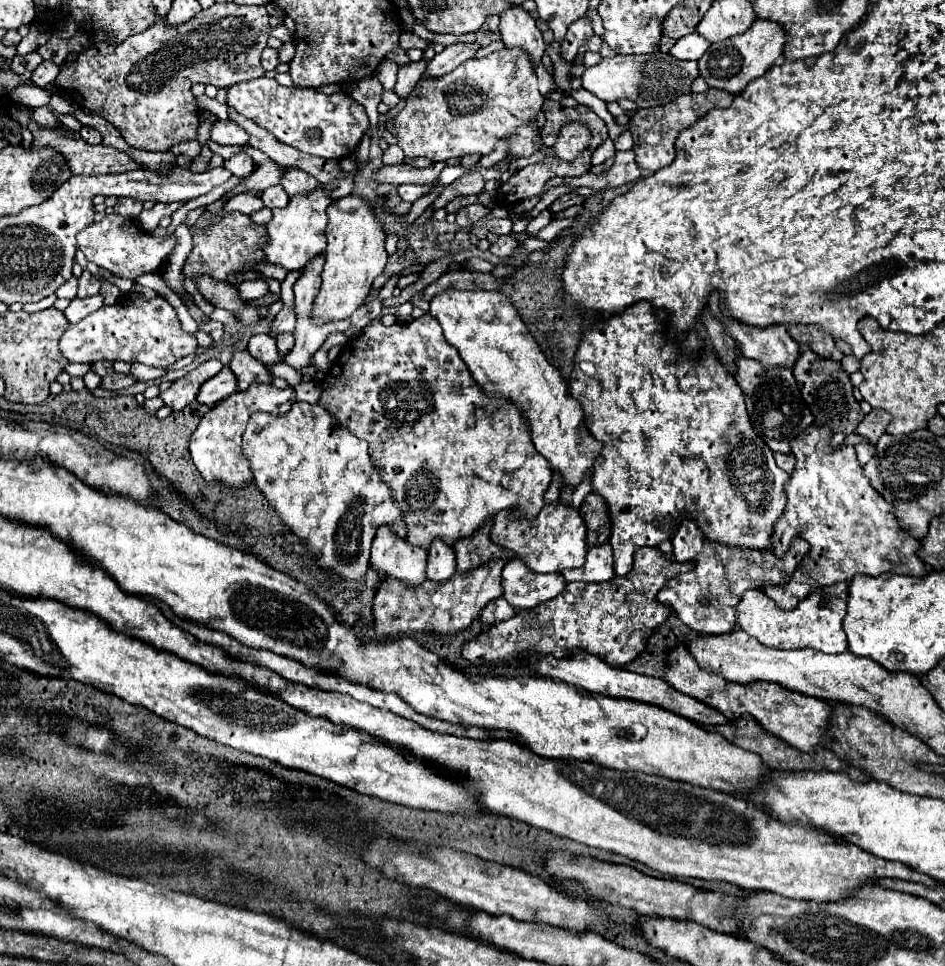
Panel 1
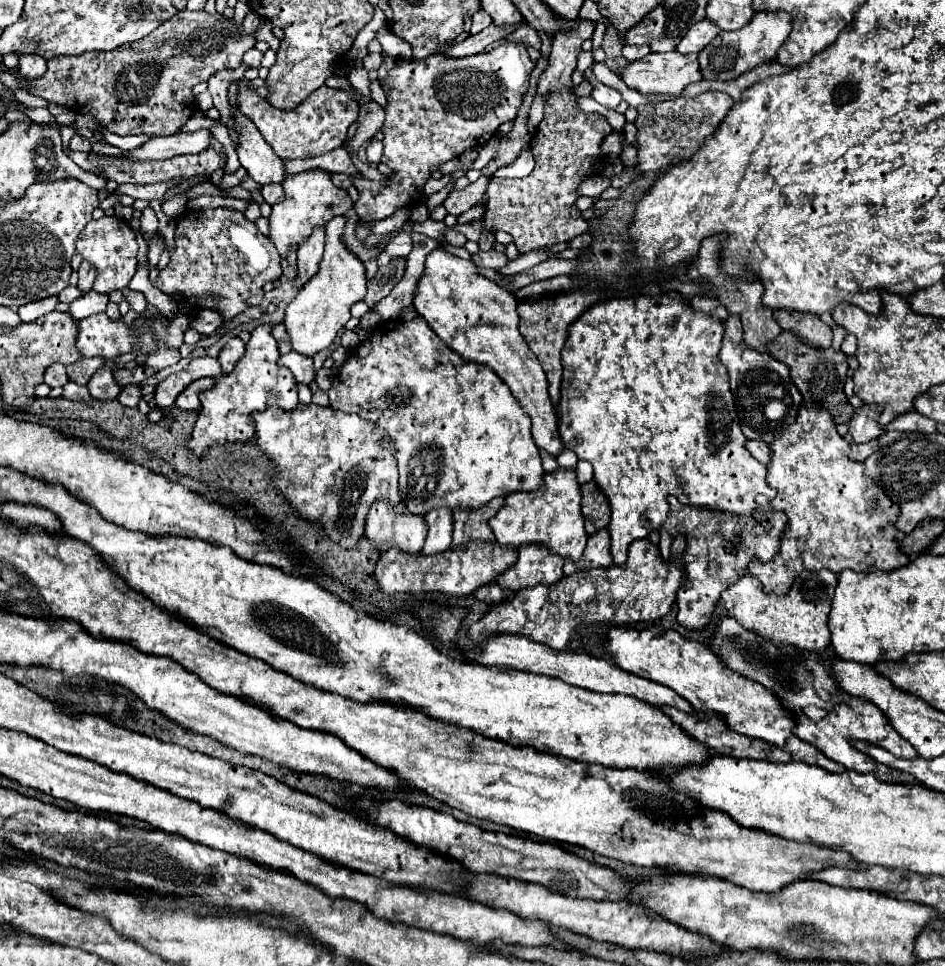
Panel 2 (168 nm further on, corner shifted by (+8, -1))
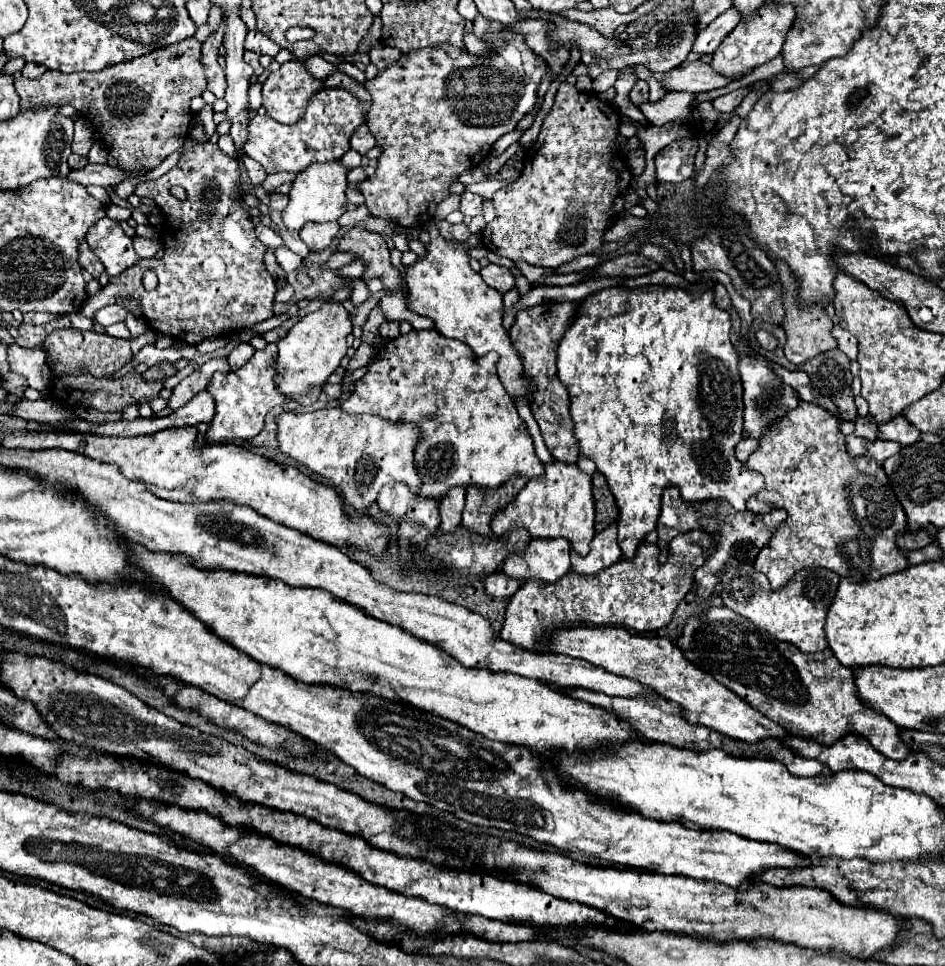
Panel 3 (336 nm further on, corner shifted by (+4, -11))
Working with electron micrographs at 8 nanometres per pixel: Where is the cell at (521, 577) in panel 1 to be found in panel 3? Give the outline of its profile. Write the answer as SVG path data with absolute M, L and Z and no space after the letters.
M531 539L525 555L509 555L503 573L517 581L555 583L569 573L569 543L565 539Z

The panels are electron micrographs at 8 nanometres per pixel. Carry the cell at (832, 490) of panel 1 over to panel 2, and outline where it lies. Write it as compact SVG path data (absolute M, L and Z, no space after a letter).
M803 405L797 413L797 421L791 423L769 449L771 459L765 479L769 487L777 489L777 497L769 503L769 509L783 511L789 521L777 557L769 563L753 561L757 569L751 569L749 563L749 571L763 583L767 593L785 595L803 569L827 567L833 573L841 573L843 569L893 571L909 563L909 557L903 557L899 551L899 539L903 537L895 527L899 505L865 477L861 461L849 459L847 463L849 443L837 433L827 409L809 409Z

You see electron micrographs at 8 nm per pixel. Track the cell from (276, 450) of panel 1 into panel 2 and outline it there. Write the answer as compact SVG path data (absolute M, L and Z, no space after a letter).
M299 403L291 411L273 405L263 413L253 413L253 419L257 423L257 445L269 455L269 459L277 467L277 489L285 493L287 501L299 511L301 517L313 523L321 523L327 535L333 541L339 541L343 549L355 547L357 541L363 537L367 511L377 497L385 497L389 503L399 505L401 491L397 461L393 457L393 451L383 447L383 429L377 429L377 425L371 425L357 415L347 415L343 411L319 407L315 403Z

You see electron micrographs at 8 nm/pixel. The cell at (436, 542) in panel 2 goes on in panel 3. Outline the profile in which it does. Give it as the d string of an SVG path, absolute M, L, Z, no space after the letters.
M455 487L455 489L449 493L449 497L441 499L441 503L439 503L441 533L451 533L455 527L461 525L463 501L465 501L465 489L461 489L461 487Z

